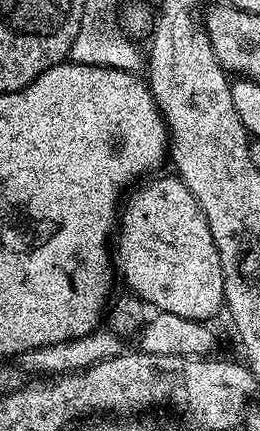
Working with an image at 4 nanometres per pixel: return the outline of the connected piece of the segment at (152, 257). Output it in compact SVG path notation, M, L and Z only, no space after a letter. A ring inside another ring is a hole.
M178 176L159 177L152 177L150 181L143 184L148 184L148 186L140 185L126 199L125 205L122 207L121 221L117 226L117 237L113 242L117 270L118 273L119 270L123 273L124 280L131 285L128 286L130 293L142 298L148 307L155 306L151 308L164 314L185 316L194 322L206 323L211 320L207 318L213 317L218 310L222 311L225 306L221 256L217 256L217 244L213 240L213 232L209 232L205 212L201 208L201 204L197 204L197 200L189 192L189 188L185 188L185 184Z

